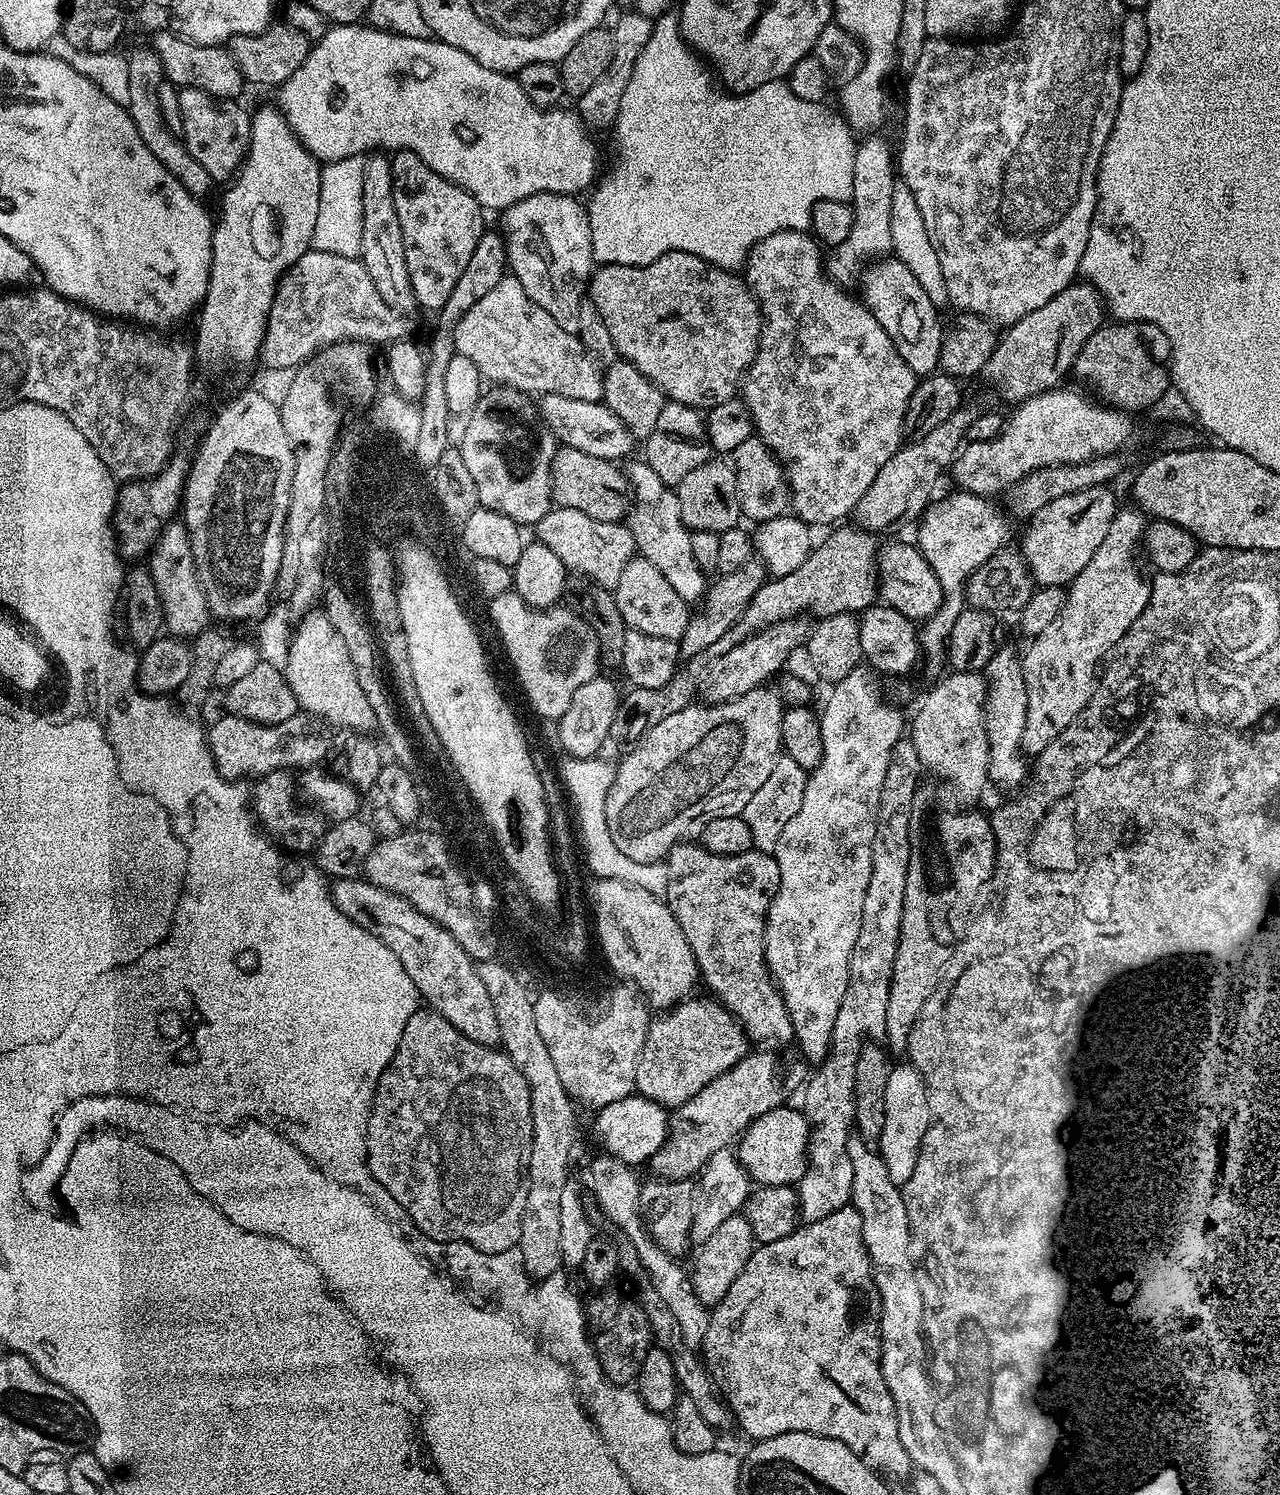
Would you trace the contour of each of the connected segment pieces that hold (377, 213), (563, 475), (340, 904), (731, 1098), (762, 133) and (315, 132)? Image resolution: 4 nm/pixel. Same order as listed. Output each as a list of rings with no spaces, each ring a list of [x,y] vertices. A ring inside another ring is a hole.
[[[372,154],[365,159],[362,183],[362,242],[359,255],[370,274],[370,282],[382,294],[382,302],[405,314],[417,311],[414,290],[410,286],[410,274],[406,270],[406,246],[402,238],[402,226],[398,223],[398,210],[394,210],[394,174],[387,155]]]
[[[557,447],[550,470],[553,505],[582,510],[582,514],[590,514],[598,522],[621,523],[630,511],[630,489],[627,475],[616,468],[619,467],[613,461],[582,454],[582,450]]]
[[[361,877],[335,879],[330,886],[330,895],[339,913],[374,934],[393,951],[414,984],[417,995],[433,1011],[442,1014],[471,1041],[488,1047],[499,1045],[498,1018],[485,983],[477,974],[475,961],[444,927],[426,918],[408,900],[390,894]]]
[[[752,1050],[743,1056],[726,1074],[714,1078],[710,1086],[704,1086],[690,1098],[690,1102],[681,1104],[671,1113],[668,1121],[668,1137],[662,1146],[652,1155],[650,1167],[651,1175],[661,1180],[692,1180],[706,1166],[706,1162],[718,1154],[718,1150],[735,1145],[744,1131],[762,1114],[781,1107],[784,1100],[784,1076],[780,1073],[780,1064],[772,1050]]]
[[[669,10],[655,17],[650,42],[646,42],[642,54],[638,54],[638,62],[634,62],[634,74],[630,74],[626,94],[622,94],[622,106],[618,106],[618,118],[614,125],[616,161],[612,164],[612,173],[595,185],[591,193],[592,201],[587,201],[586,204],[590,218],[593,261],[600,266],[617,264],[637,268],[654,262],[667,252],[685,252],[717,264],[719,268],[736,270],[747,260],[749,250],[758,242],[762,242],[762,238],[770,238],[772,234],[779,232],[808,232],[812,226],[812,211],[818,202],[848,202],[851,201],[854,190],[854,154],[858,140],[843,115],[836,110],[831,112],[828,106],[824,102],[805,102],[784,82],[760,84],[754,90],[739,94],[717,86],[709,65],[690,50],[689,44],[680,35],[677,13]]]
[[[364,22],[337,24],[329,27],[324,36],[309,47],[306,62],[290,78],[286,78],[284,84],[280,85],[278,95],[280,95],[280,101],[278,101],[280,113],[284,115],[296,137],[300,139],[301,146],[314,159],[329,162],[351,156],[364,156],[375,153],[377,150],[387,150],[392,154],[412,152],[418,158],[422,158],[422,162],[426,162],[426,166],[430,166],[430,170],[434,170],[434,174],[442,174],[442,178],[446,178],[457,184],[462,190],[466,190],[485,210],[491,210],[491,208],[503,210],[514,202],[522,202],[522,198],[530,198],[534,194],[543,192],[576,196],[581,194],[580,192],[586,191],[585,193],[587,193],[598,180],[596,167],[600,164],[600,152],[596,149],[595,142],[588,137],[589,129],[575,111],[567,112],[564,106],[555,108],[534,106],[526,98],[520,81],[515,75],[490,70],[486,66],[482,66],[482,62],[478,62],[470,54],[466,54],[466,50],[458,50],[458,46],[443,44],[441,40],[435,38],[406,38],[399,34],[384,32],[381,28],[373,28]]]

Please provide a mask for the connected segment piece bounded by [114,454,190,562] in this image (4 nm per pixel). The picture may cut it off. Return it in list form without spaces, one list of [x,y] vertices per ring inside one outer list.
[[[176,454],[157,476],[125,483],[117,491],[116,514],[114,517],[116,547],[125,561],[143,561],[156,545],[156,539],[160,537],[161,530],[167,524],[173,523],[175,516],[172,515],[175,512],[177,515],[182,508],[184,484],[188,481],[189,471],[189,457],[186,458]]]

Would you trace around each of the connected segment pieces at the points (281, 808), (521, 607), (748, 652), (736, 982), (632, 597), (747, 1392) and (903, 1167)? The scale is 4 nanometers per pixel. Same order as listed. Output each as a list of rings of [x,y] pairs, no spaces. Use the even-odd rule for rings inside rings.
[[[280,768],[277,772],[271,772],[259,777],[254,784],[254,819],[261,829],[285,853],[308,854],[319,844],[326,831],[326,817],[319,810],[307,812],[296,805],[298,800],[298,780],[289,769]]]
[[[515,590],[491,597],[487,604],[488,616],[492,619],[509,658],[512,659],[512,668],[516,671],[533,710],[538,715],[552,720],[551,722],[559,721],[560,716],[566,714],[566,706],[570,706],[570,698],[574,698],[574,690],[578,690],[582,682],[593,680],[601,671],[600,643],[594,630],[590,630],[590,626],[580,617],[580,613],[571,607],[532,608]]]
[[[788,619],[770,625],[760,632],[753,633],[721,657],[714,657],[706,672],[702,674],[701,681],[698,682],[699,699],[706,704],[725,704],[735,696],[741,696],[750,690],[767,685],[787,665],[784,663],[791,658],[792,651],[807,641],[810,624],[804,620],[807,619]]]
[[[681,842],[669,850],[666,863],[666,901],[669,910],[674,914],[690,950],[694,950],[696,965],[700,967],[703,983],[708,983],[707,991],[721,1004],[741,1026],[749,1041],[756,1046],[776,1046],[772,1044],[789,1044],[794,1040],[794,1026],[786,1010],[786,1002],[780,996],[772,971],[766,962],[766,922],[768,911],[780,889],[780,871],[775,855],[767,852],[750,851],[746,854],[723,856],[710,854],[696,842]]]
[[[633,558],[630,561],[626,570],[622,570],[622,578],[618,578],[614,595],[624,623],[631,631],[677,642],[684,636],[690,619],[690,605],[674,594],[674,586],[670,586],[670,582],[666,582],[648,560]]]
[[[849,1206],[842,1210],[834,1210],[834,1214],[826,1214],[826,1218],[807,1221],[786,1238],[778,1238],[778,1242],[760,1244],[753,1248],[746,1266],[742,1266],[742,1274],[738,1274],[738,1278],[734,1278],[730,1290],[726,1290],[726,1298],[722,1298],[722,1302],[714,1305],[711,1314],[710,1327],[706,1330],[702,1349],[702,1360],[712,1376],[720,1396],[723,1397],[723,1401],[732,1412],[737,1429],[740,1427],[746,1435],[752,1436],[753,1441],[774,1438],[778,1434],[809,1432],[815,1436],[834,1438],[838,1442],[850,1446],[850,1450],[854,1450],[854,1454],[858,1454],[858,1458],[862,1458],[862,1462],[866,1462],[871,1468],[877,1469],[881,1473],[889,1472],[892,1476],[904,1476],[906,1474],[908,1476],[913,1471],[913,1453],[904,1448],[902,1438],[898,1438],[896,1403],[886,1386],[886,1378],[883,1377],[882,1366],[880,1365],[882,1302],[876,1285],[874,1265],[864,1245],[862,1218],[856,1208]]]
[[[907,1062],[895,1065],[886,1082],[886,1126],[882,1126],[878,1141],[878,1153],[884,1160],[886,1174],[890,1174],[894,1183],[902,1186],[910,1182],[910,1174],[914,1174],[914,1166],[918,1166],[920,1147],[931,1124],[928,1088],[918,1070]]]

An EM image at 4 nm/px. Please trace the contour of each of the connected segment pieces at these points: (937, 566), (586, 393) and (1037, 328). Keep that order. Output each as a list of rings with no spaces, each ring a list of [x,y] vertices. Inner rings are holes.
[[[956,490],[953,493],[949,500],[936,498],[931,501],[919,517],[920,525],[917,526],[914,537],[916,547],[930,564],[930,570],[938,574],[938,582],[944,595],[939,610],[929,620],[923,621],[918,628],[922,664],[932,672],[937,671],[936,673],[941,671],[940,667],[945,667],[950,630],[954,622],[958,622],[958,614],[965,610],[968,579],[976,568],[1003,549],[1012,536],[1012,528],[1008,525],[1009,517],[1001,505],[1000,509],[989,497],[976,496],[973,492]]]
[[[506,274],[502,282],[494,286],[494,290],[489,290],[487,294],[482,294],[470,310],[466,310],[455,333],[456,351],[459,355],[470,358],[474,366],[478,366],[481,377],[485,381],[496,386],[507,386],[516,388],[519,392],[529,394],[562,394],[566,398],[582,398],[582,402],[603,401],[604,399],[604,374],[601,365],[593,360],[592,355],[582,346],[580,337],[574,332],[562,330],[538,302],[534,302],[522,290],[522,282],[511,274]]]
[[[1073,282],[1062,294],[1054,294],[1046,306],[1038,306],[1026,318],[1018,318],[1018,322],[1003,329],[990,362],[986,362],[983,379],[988,379],[1012,406],[1061,387],[1064,375],[1071,373],[1072,363],[1086,346],[1086,338],[1098,331],[1105,320],[1106,305],[1095,287],[1088,282]]]

